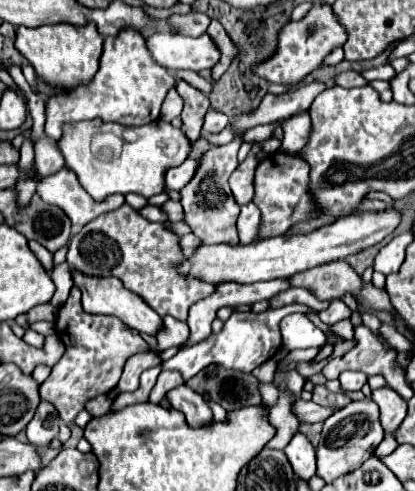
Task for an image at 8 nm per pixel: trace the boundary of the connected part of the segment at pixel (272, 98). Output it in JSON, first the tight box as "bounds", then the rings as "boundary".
{"bounds":[232,81,326,131],"boundary":[[[312,81],[308,85],[296,87],[290,93],[282,93],[282,95],[272,95],[268,93],[260,107],[252,113],[252,115],[238,115],[232,121],[232,129],[234,131],[246,131],[254,125],[264,125],[264,123],[274,123],[274,121],[282,121],[282,119],[290,119],[292,115],[298,115],[302,111],[308,111],[312,101],[326,89],[324,83]]]}

